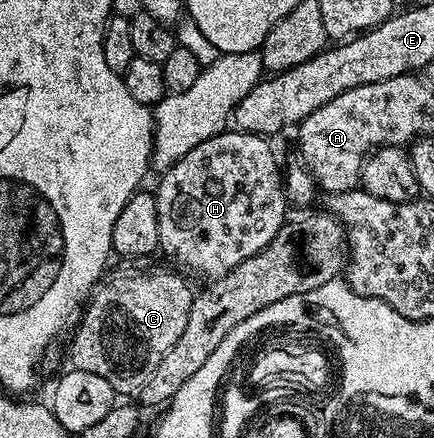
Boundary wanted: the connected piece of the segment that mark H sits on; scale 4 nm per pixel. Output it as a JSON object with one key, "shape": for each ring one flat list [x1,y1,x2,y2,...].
{"shape":[[230,131,218,132,212,138,200,142,200,146,188,150,184,158,161,173,162,181,154,192,161,255,175,260,179,269,187,268,182,270,191,277,203,276,203,281,206,282,218,280,240,266,240,262,264,250,264,246,268,246,268,242,276,238,276,234,288,220,284,172,281,167,278,169,278,160,270,149,271,141,265,136,259,136,257,132]]}

